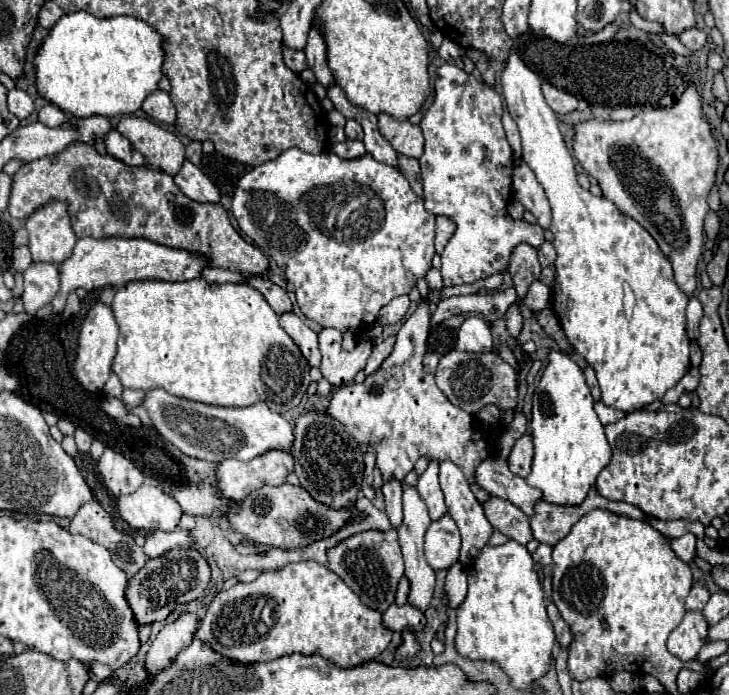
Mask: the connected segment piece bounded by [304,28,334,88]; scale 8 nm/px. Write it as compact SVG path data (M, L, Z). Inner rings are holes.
M316 28L310 30L304 54L308 58L308 68L314 72L316 80L324 88L334 86L334 76L332 76L332 72L328 68L328 62L326 62L326 44L324 44L324 38L322 38L320 30L316 30Z

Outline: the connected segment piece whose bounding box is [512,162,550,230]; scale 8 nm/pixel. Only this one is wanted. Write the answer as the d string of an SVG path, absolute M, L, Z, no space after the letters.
M520 162L512 174L512 196L526 210L534 214L538 224L548 230L550 228L550 202L544 194L544 188L538 184L534 172L528 164Z

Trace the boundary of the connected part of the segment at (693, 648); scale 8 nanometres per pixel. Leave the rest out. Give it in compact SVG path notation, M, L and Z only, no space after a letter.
M688 612L678 628L668 636L668 650L680 660L692 660L706 642L708 624L702 612Z

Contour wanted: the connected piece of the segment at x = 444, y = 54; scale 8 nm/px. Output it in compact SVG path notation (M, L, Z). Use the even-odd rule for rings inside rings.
M444 38L442 46L438 48L438 56L444 60L456 60L464 54L464 48L460 48L456 42L452 42L450 38Z

